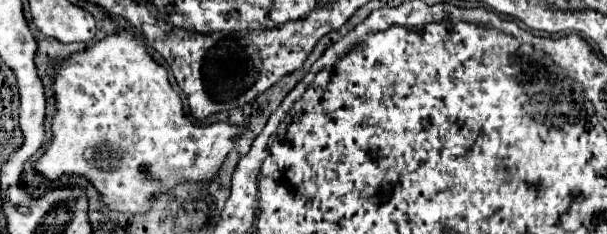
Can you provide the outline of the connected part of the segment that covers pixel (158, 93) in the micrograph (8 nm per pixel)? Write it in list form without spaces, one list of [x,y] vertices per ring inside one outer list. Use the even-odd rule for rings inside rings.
[[[130,29],[108,35],[84,53],[66,59],[56,75],[54,93],[58,111],[52,119],[52,141],[34,169],[52,181],[60,175],[82,175],[96,185],[108,205],[126,213],[148,211],[148,199],[154,193],[162,193],[180,181],[210,181],[226,153],[234,149],[232,139],[238,135],[238,129],[228,123],[202,125],[190,121],[182,111],[180,95],[168,81],[168,71],[148,55],[144,43]],[[144,167],[160,179],[160,185],[144,179]]]

